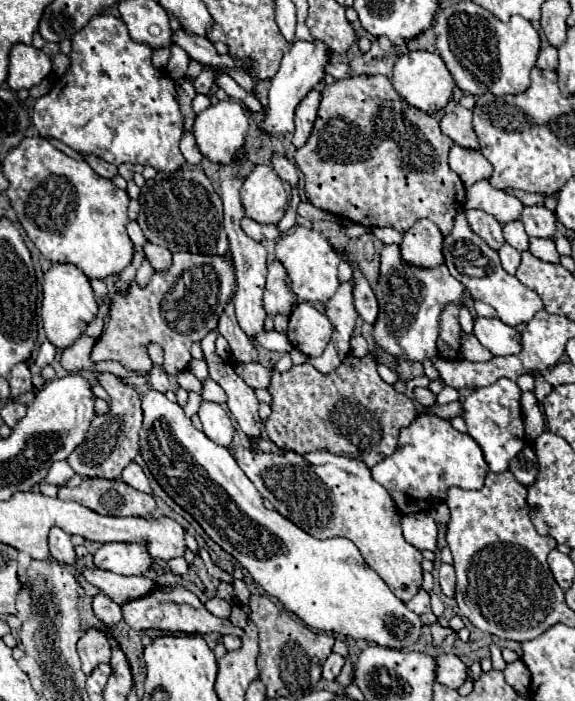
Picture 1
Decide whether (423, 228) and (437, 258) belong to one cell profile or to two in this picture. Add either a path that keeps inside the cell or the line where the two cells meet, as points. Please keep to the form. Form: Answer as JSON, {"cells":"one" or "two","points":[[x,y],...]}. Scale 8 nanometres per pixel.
{"cells":"one","points":[[422,246]]}

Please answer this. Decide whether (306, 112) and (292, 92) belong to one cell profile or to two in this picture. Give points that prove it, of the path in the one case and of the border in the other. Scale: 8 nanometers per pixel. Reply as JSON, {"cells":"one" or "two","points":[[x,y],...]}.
{"cells":"two","points":[[289,135],[294,133],[296,129],[294,118],[298,104],[300,104],[310,90],[320,88]]}

